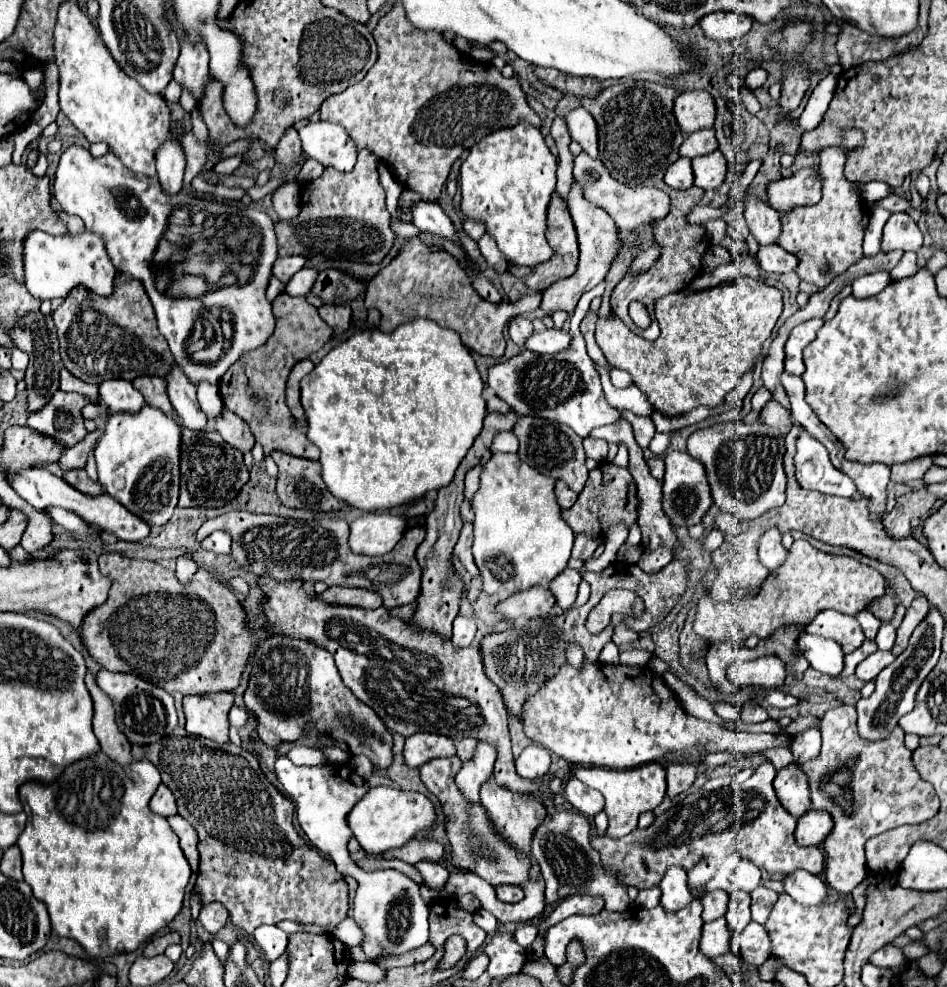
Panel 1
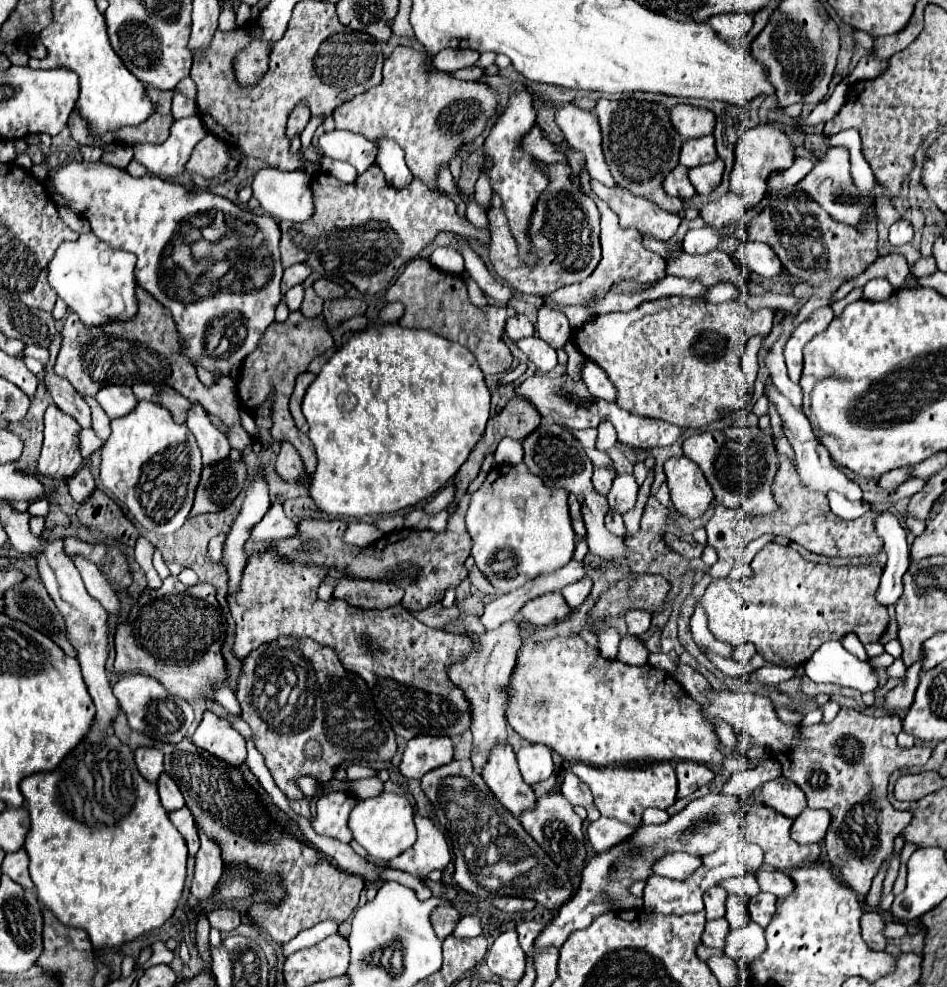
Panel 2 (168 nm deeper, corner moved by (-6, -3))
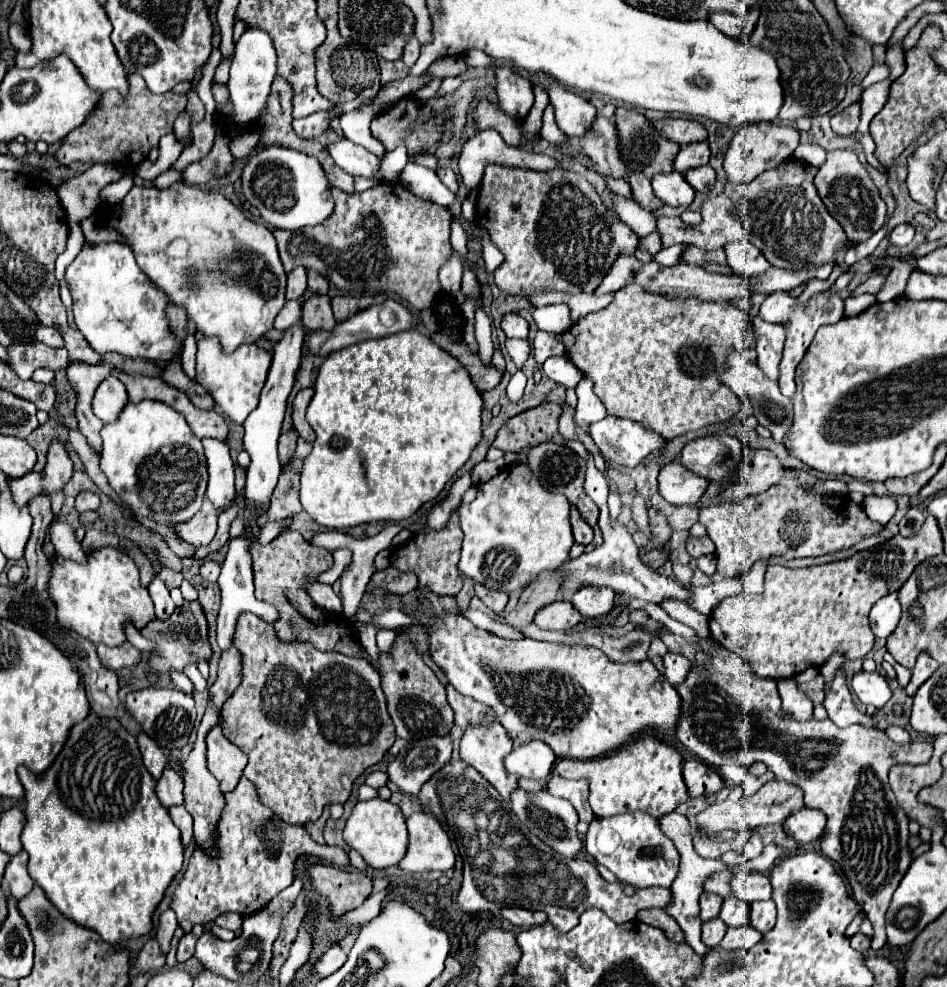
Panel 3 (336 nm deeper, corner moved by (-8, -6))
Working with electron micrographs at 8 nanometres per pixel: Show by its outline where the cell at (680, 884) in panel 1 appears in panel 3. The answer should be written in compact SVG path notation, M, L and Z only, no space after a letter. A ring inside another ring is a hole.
M625 812L611 818L595 818L587 832L587 852L607 866L621 884L633 888L663 886L669 888L679 870L679 852L673 842L661 832L659 820L647 812Z

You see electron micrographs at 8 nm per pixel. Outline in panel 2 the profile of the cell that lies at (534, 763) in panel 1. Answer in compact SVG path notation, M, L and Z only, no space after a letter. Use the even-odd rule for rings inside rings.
M527 745L517 753L519 771L527 785L535 785L545 781L553 773L553 759L551 749L545 745Z

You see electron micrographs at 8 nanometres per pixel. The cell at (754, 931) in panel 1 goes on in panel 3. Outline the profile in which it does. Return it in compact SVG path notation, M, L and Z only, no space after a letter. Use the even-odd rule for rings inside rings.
M739 926L739 928L729 928L725 938L721 940L721 946L725 950L747 950L755 946L761 940L761 934L751 926Z

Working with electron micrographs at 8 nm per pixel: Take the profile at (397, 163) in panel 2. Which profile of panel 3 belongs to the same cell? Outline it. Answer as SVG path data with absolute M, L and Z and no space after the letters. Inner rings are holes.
M385 102L385 104L373 104L373 106L365 106L365 110L353 110L353 112L345 112L339 118L341 130L345 134L345 138L349 138L355 144L365 146L367 150L375 152L379 158L385 156L383 144L379 144L379 140L375 140L369 132L369 124L375 116L379 116L383 110L387 110L393 102Z

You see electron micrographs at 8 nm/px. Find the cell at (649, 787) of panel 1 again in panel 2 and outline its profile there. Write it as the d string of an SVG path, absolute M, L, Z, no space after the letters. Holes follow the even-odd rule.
M575 763L573 773L585 781L595 797L595 805L603 817L617 819L629 827L637 827L641 823L641 815L647 807L667 809L675 803L677 795L677 779L675 767L671 763L653 763L647 767L591 767L585 763Z

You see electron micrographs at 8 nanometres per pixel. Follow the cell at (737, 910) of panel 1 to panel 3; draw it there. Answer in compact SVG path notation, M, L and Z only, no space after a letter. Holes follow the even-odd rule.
M731 896L731 898L725 898L723 906L721 906L721 912L719 912L719 918L727 924L727 926L743 926L749 922L749 904Z

